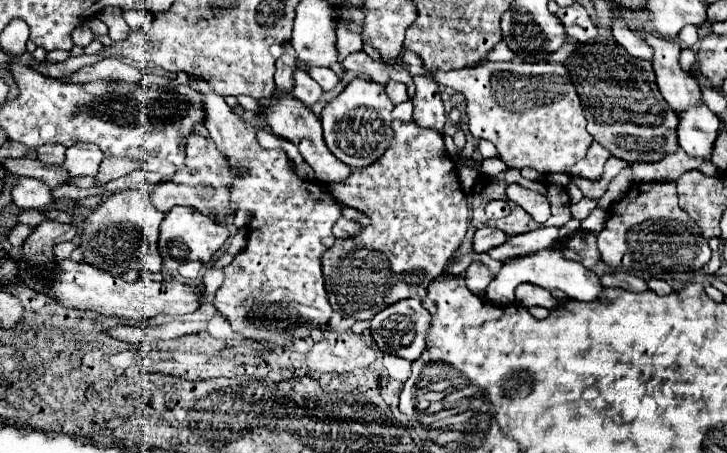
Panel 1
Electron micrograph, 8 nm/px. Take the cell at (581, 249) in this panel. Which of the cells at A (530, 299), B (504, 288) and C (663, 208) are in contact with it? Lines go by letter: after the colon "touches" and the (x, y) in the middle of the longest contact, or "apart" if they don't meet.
A: apart
B: touches (571, 258)
C: touches (596, 240)

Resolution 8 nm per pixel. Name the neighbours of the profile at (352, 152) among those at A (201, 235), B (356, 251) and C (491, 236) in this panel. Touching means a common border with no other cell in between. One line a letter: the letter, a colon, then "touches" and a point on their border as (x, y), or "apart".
A: apart
B: touches (383, 152)
C: apart

